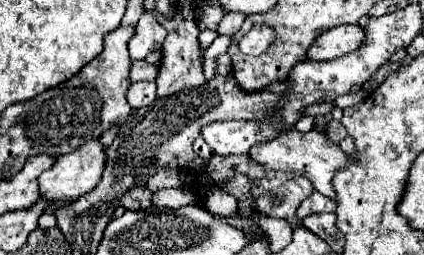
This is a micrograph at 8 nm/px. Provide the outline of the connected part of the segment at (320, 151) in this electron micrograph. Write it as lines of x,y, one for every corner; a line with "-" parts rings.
308,131
308,133
284,133
282,137
278,137
276,141
270,141
266,145
256,145
252,151
250,151
250,157
254,161
258,161
260,165
268,167
268,169
278,169
278,171
290,171
290,173
296,173
296,175
304,175
310,179
310,183
314,185
316,191
320,191
322,195
330,197
332,201
336,201
336,193
334,193
334,187
332,187
332,177
348,167
350,163
354,163
354,157
352,155
346,155
340,145
332,143
328,139
326,133
318,133
318,131

